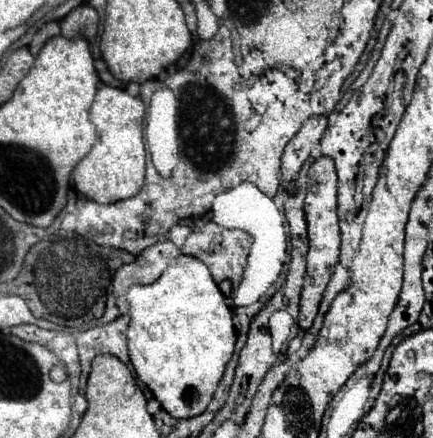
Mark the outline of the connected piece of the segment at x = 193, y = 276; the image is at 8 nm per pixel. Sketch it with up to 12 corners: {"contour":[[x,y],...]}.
{"contour":[[180,255],[126,293],[128,355],[174,419],[206,411],[232,309]]}

